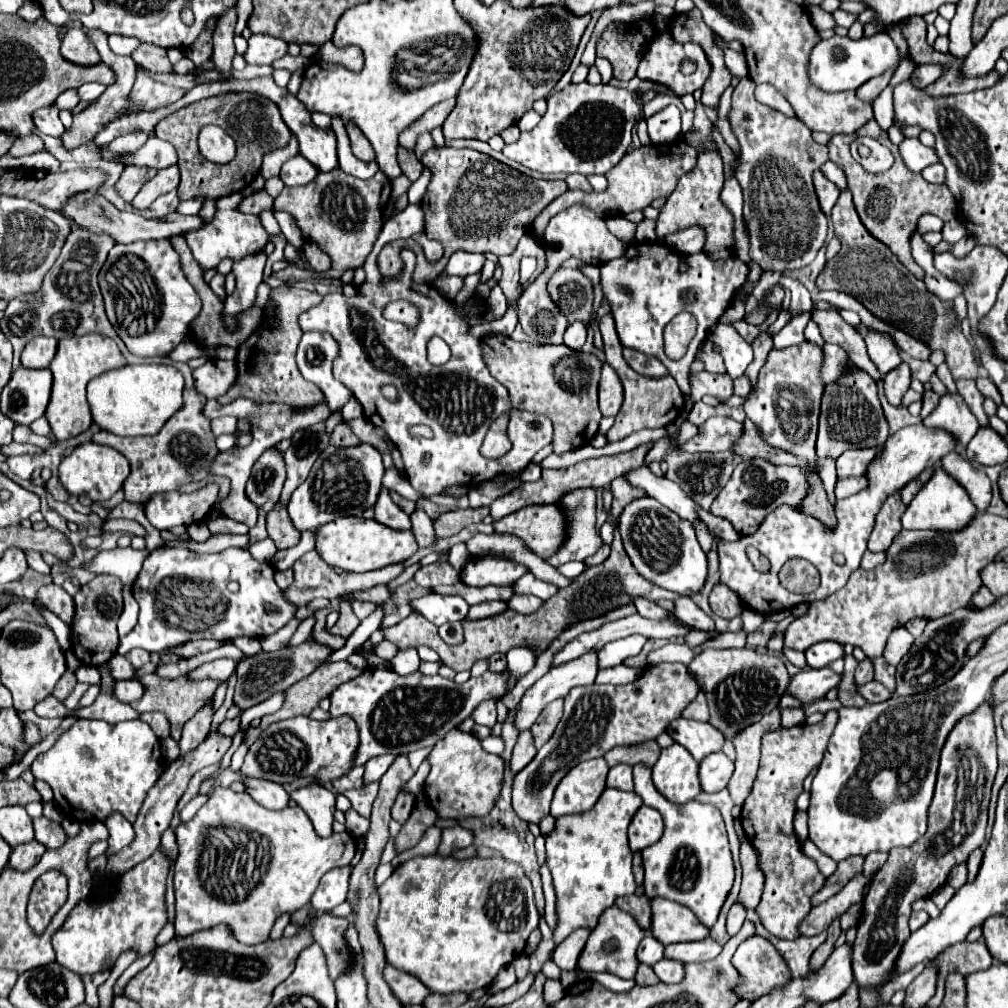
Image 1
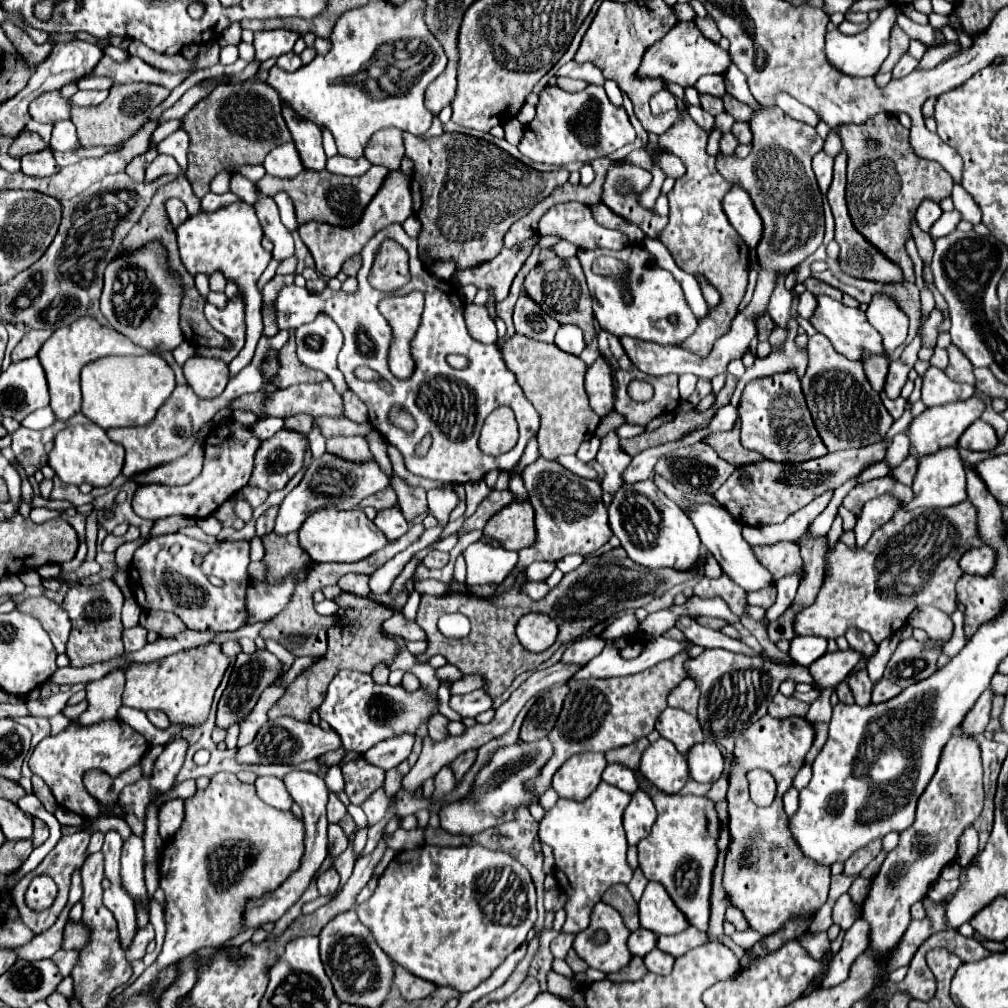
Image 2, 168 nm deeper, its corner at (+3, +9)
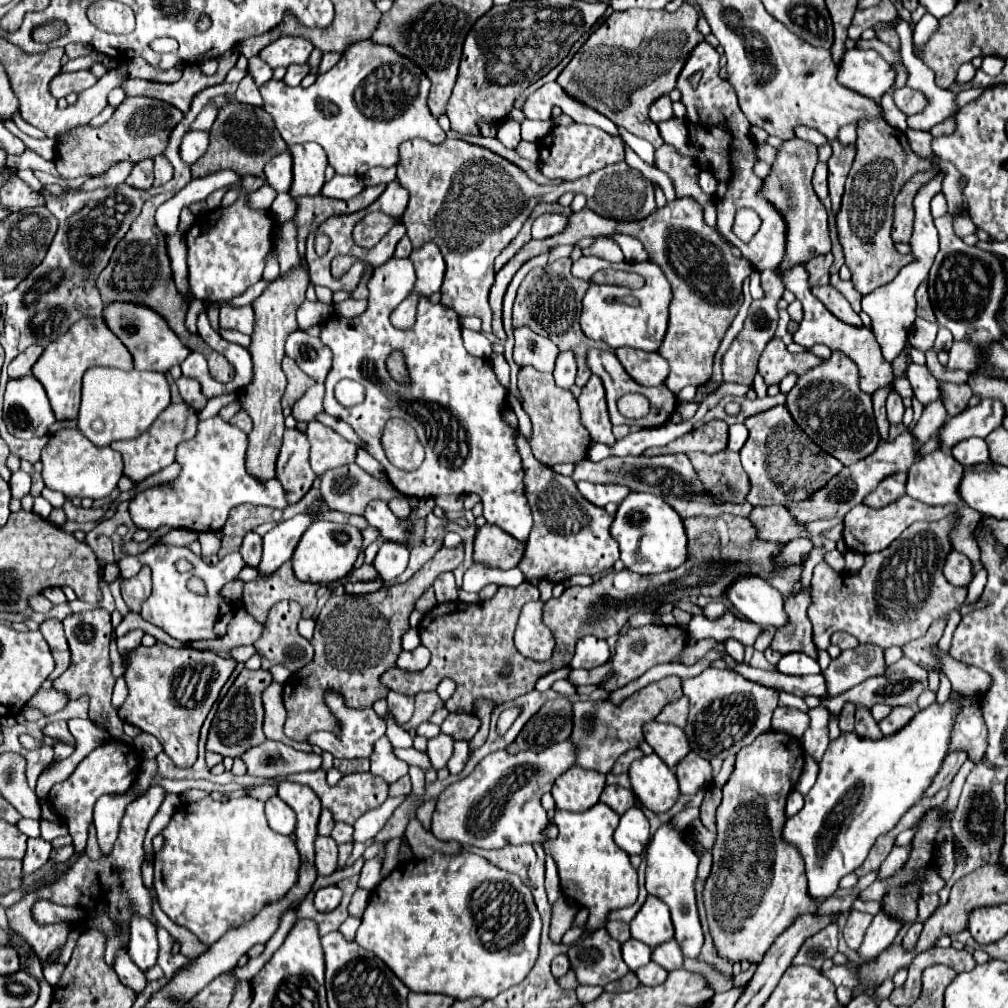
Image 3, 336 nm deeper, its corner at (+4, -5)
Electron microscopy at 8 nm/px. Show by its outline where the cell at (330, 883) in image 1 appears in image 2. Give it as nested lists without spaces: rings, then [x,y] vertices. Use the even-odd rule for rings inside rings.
[[[329,868],[317,878],[317,888],[321,896],[333,896],[339,890],[339,874],[335,868]]]

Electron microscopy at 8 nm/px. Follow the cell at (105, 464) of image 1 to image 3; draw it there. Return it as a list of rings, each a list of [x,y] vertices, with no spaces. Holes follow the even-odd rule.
[[[62,428],[54,432],[42,450],[42,478],[50,490],[58,490],[68,498],[106,498],[122,476],[122,456],[112,448],[94,446],[78,428]]]

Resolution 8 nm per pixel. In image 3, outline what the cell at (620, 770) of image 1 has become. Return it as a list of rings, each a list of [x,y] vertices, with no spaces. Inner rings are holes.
[[[606,786],[600,800],[610,806],[616,814],[624,814],[628,808],[632,808],[636,804],[636,798],[632,794],[632,790],[626,790],[622,786]]]

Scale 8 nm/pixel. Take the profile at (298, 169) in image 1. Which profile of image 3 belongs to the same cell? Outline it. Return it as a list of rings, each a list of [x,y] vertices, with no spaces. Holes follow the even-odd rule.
[[[284,152],[272,158],[264,166],[264,176],[266,182],[276,190],[276,192],[288,192],[292,184],[292,154]]]

